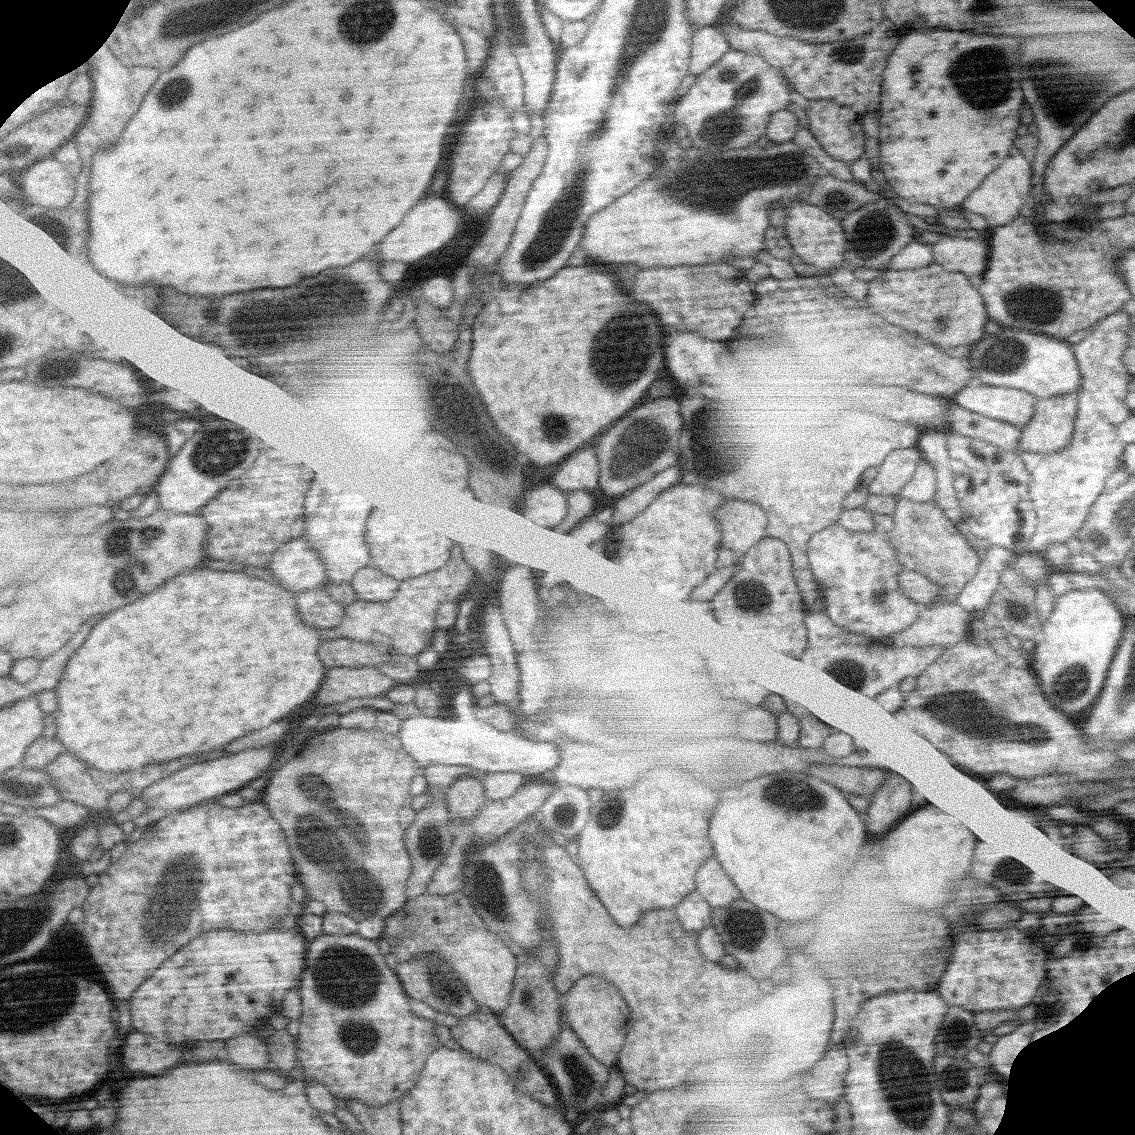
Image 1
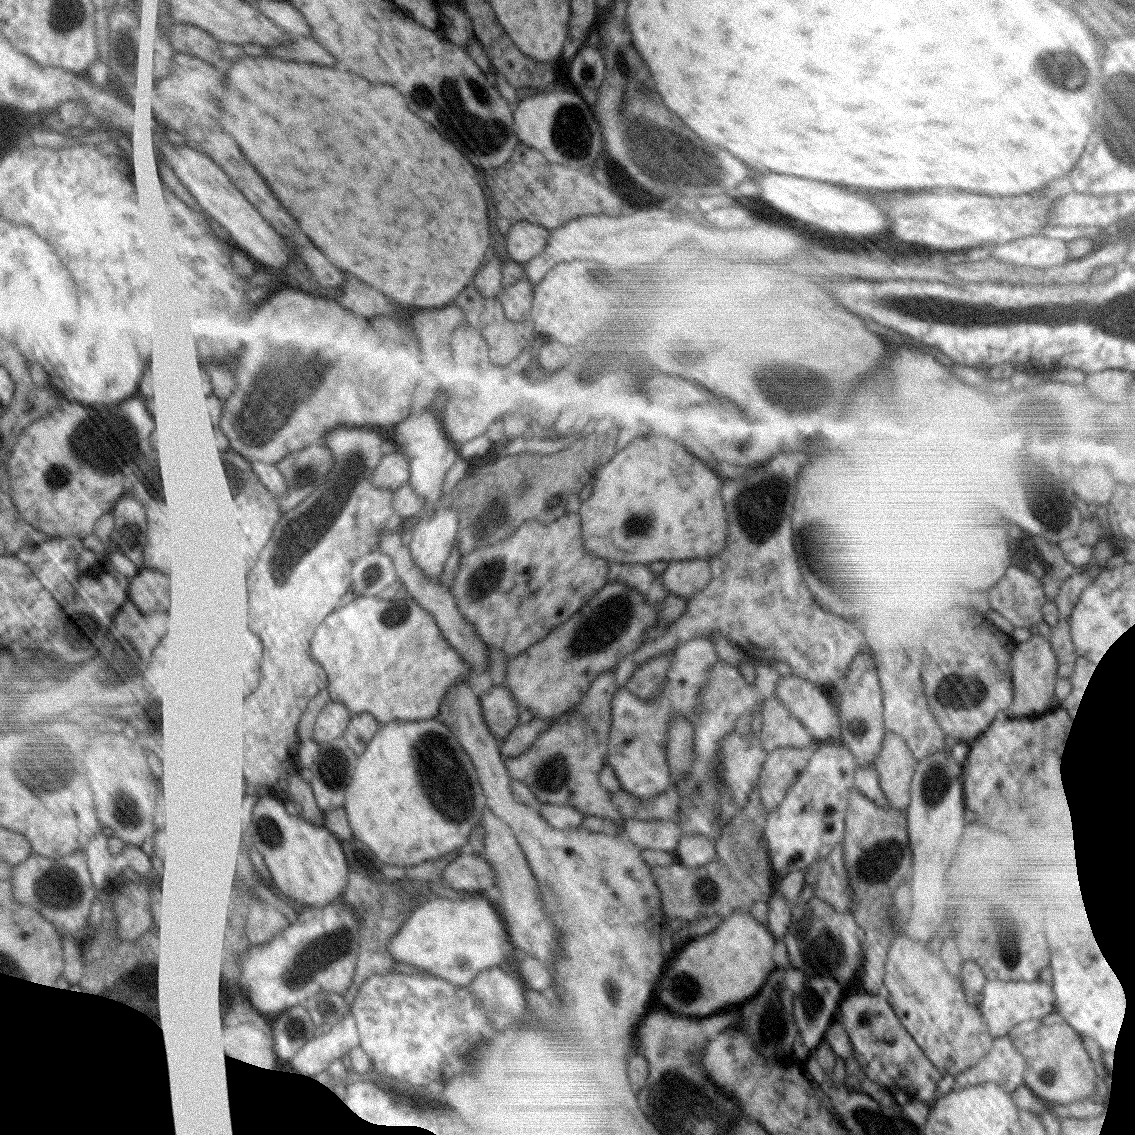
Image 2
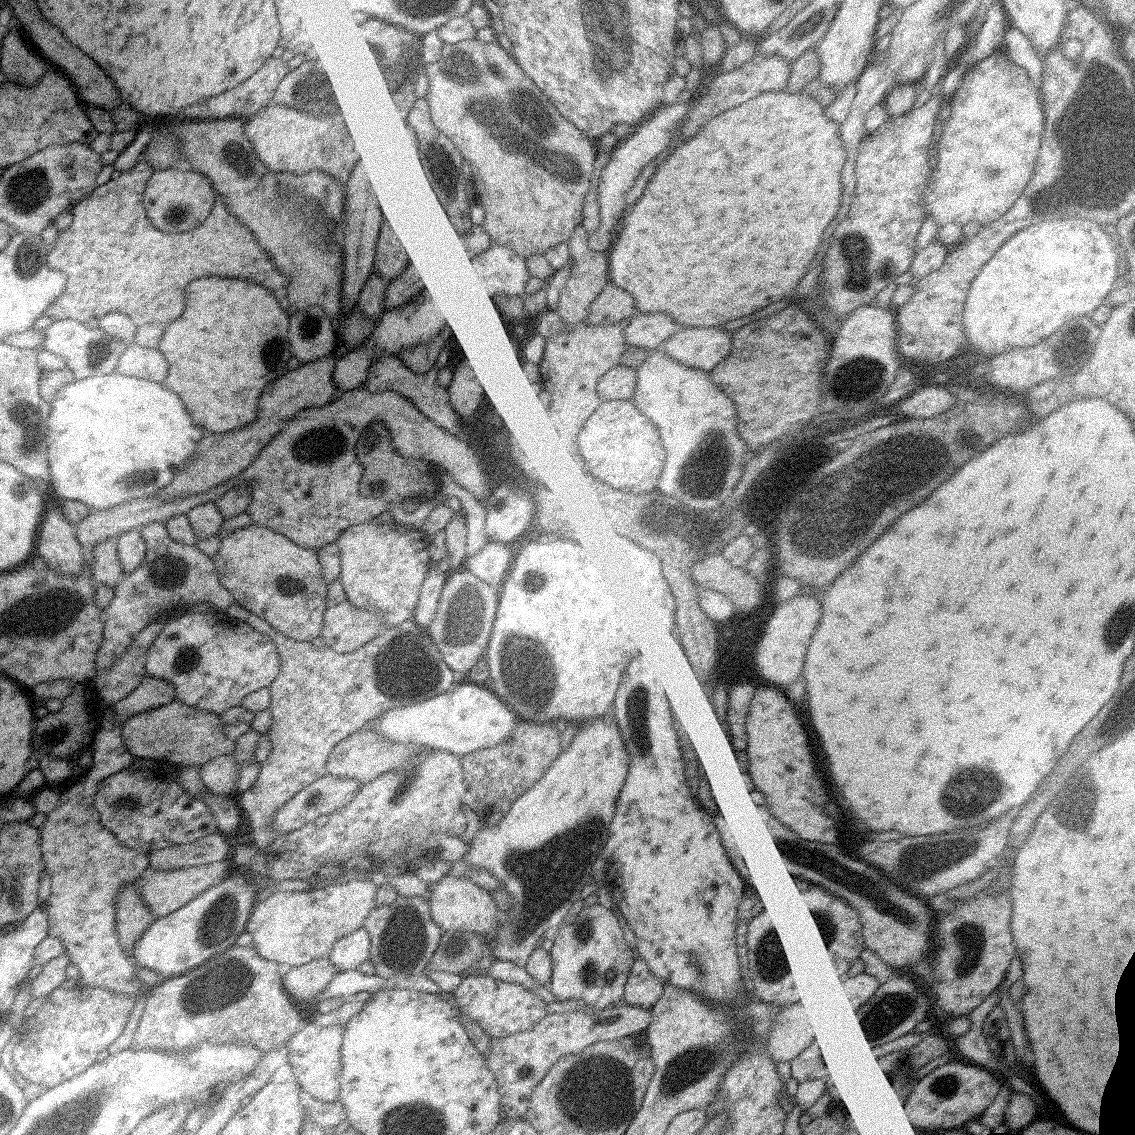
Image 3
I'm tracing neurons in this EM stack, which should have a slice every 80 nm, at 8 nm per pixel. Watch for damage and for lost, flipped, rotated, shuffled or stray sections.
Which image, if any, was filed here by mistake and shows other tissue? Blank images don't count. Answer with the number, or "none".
none

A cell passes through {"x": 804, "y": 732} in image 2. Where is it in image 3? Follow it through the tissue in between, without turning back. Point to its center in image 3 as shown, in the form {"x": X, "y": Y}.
{"x": 221, "y": 775}

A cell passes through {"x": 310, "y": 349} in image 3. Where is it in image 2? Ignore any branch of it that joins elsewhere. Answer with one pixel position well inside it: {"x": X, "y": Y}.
{"x": 373, "y": 573}

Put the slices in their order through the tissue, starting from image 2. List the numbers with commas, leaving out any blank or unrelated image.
2, 1, 3

